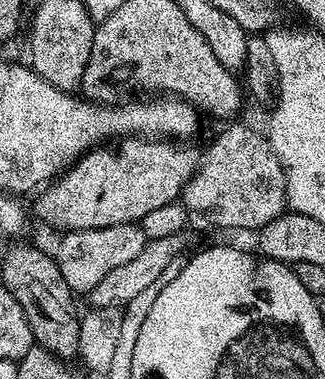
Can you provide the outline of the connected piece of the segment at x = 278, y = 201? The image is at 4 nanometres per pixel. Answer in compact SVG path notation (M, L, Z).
M239 120L232 121L215 139L211 147L202 151L195 175L183 189L181 201L192 215L200 214L207 222L215 226L224 226L227 230L252 230L258 232L265 224L269 224L279 214L284 213L287 206L287 189L285 176L277 156L271 151L271 143L262 133L259 134L251 126L242 126Z

